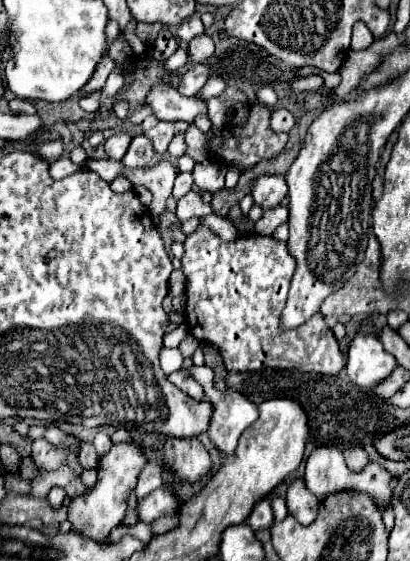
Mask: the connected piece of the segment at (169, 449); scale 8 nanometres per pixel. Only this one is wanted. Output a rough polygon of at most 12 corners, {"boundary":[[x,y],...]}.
{"boundary":[[167,438],[165,460],[185,482],[205,476],[211,458],[199,438]]}

